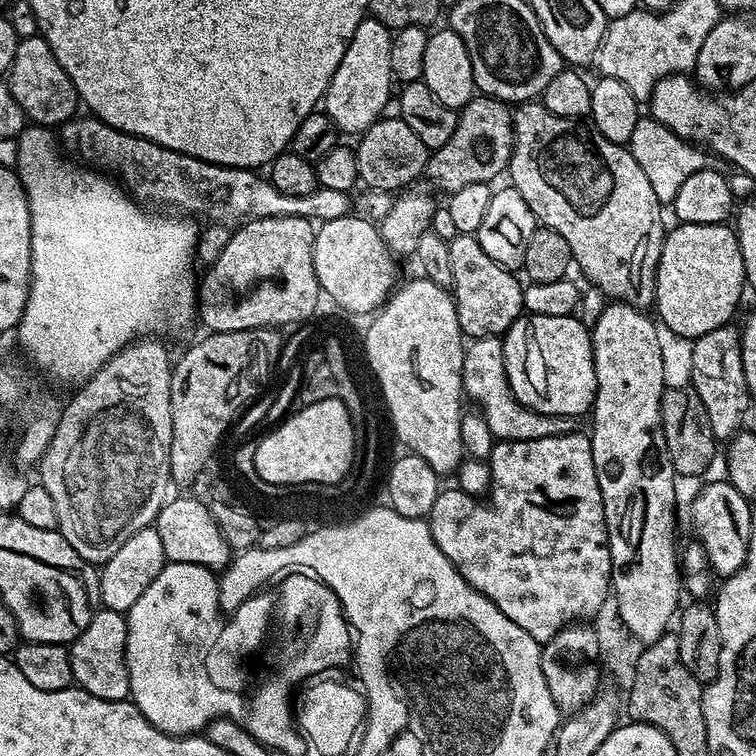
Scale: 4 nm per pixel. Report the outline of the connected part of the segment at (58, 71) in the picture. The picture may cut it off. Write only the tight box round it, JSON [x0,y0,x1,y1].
[6,34,78,126]

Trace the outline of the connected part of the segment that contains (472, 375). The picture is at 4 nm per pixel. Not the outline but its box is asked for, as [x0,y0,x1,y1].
[462,336,578,441]

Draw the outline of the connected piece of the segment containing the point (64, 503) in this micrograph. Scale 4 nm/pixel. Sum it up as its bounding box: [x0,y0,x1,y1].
[38,338,172,566]

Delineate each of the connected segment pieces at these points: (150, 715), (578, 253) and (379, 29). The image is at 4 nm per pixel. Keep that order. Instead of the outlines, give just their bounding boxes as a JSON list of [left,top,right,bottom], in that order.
[[126,562,241,736],[506,100,666,310],[322,16,394,136]]

